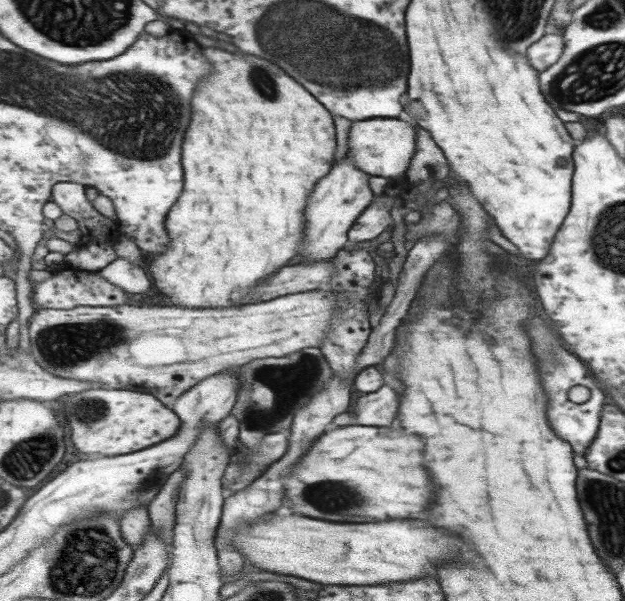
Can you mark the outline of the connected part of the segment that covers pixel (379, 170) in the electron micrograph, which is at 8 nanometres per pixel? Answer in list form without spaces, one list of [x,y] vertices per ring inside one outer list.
[[[378,118],[354,123],[348,133],[348,153],[354,165],[370,175],[399,178],[407,173],[417,152],[416,126],[398,118]]]

